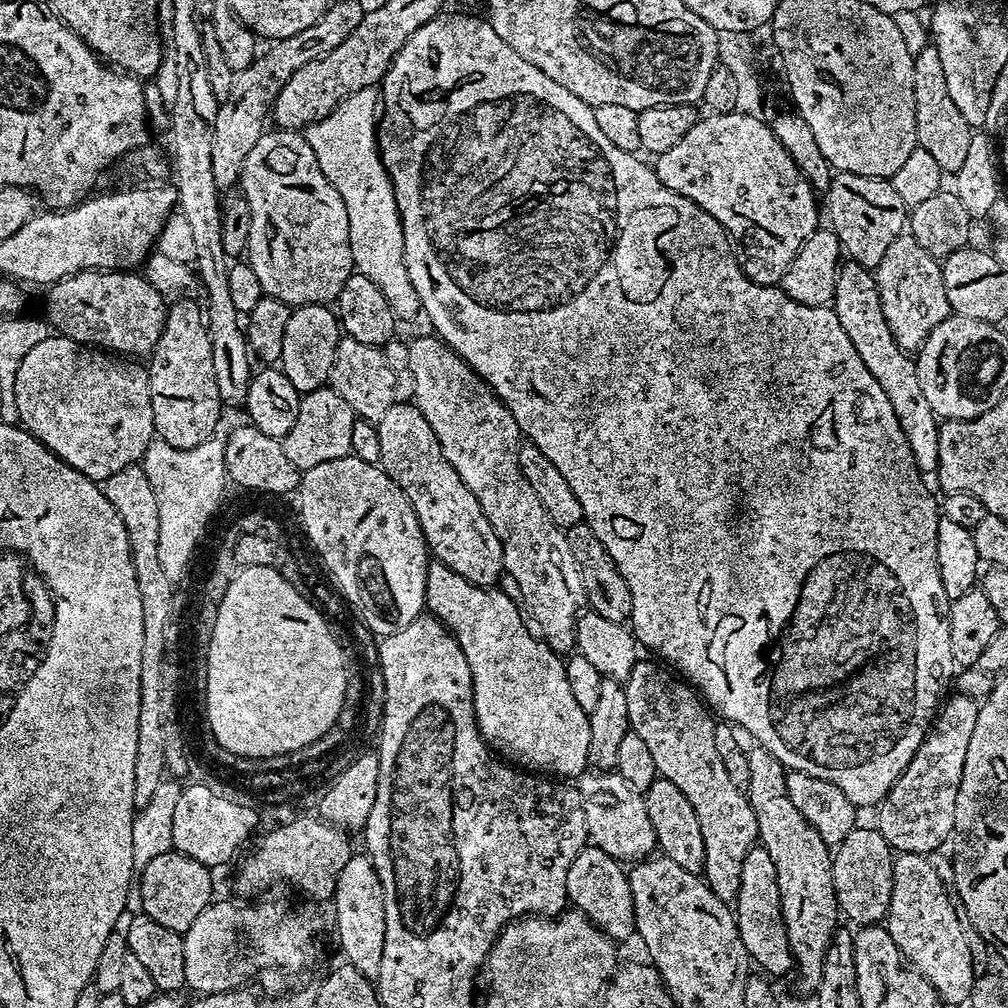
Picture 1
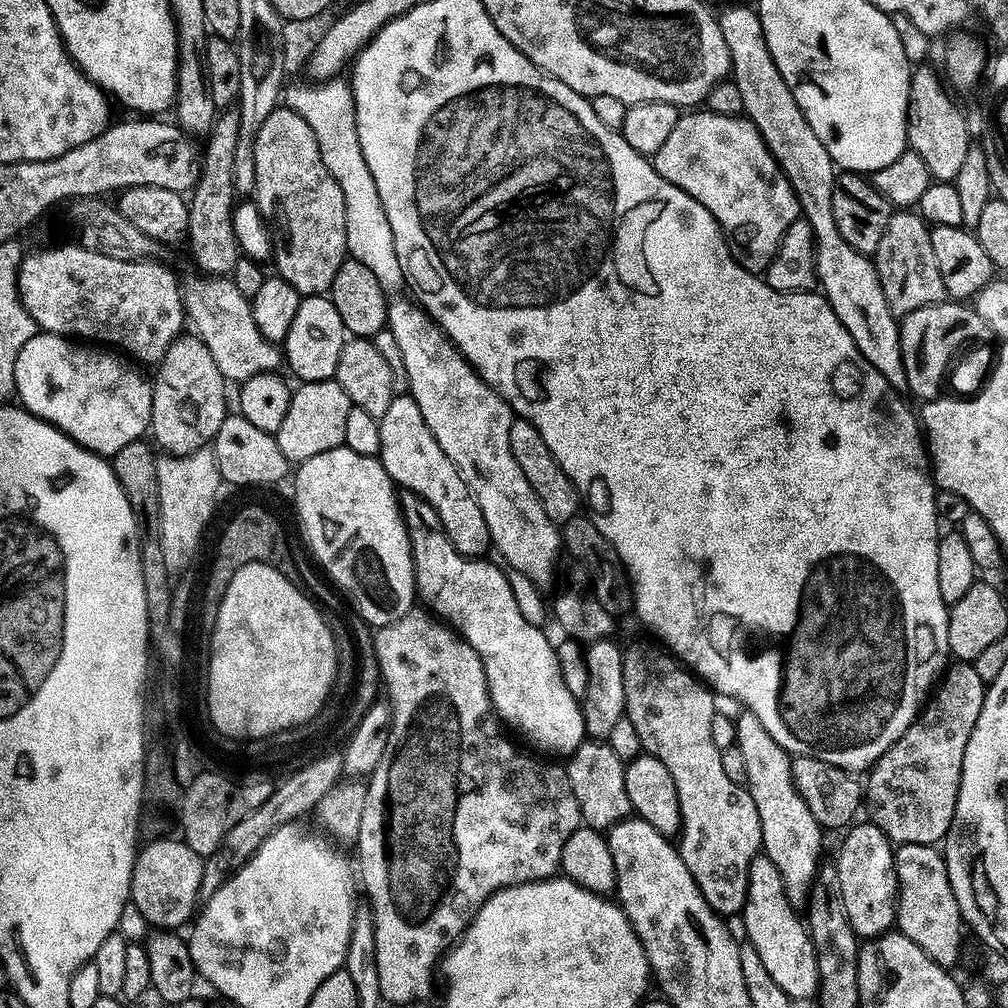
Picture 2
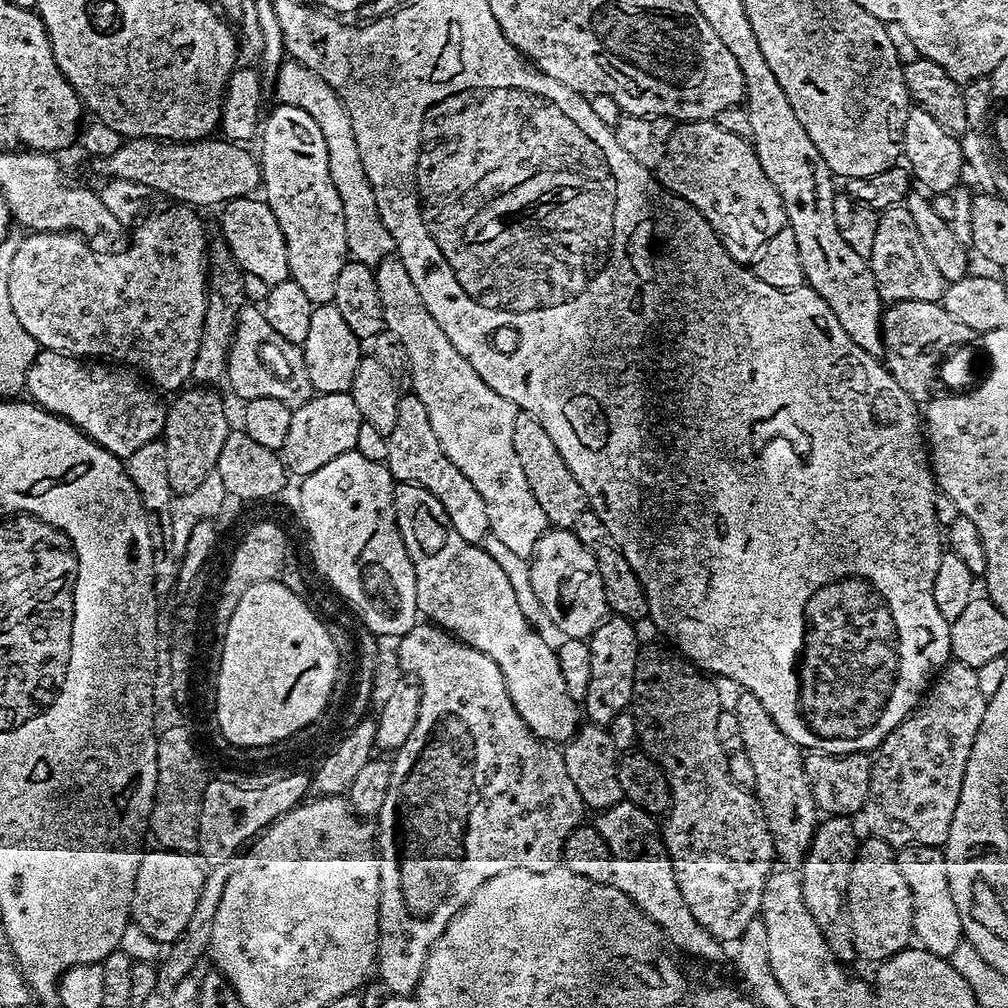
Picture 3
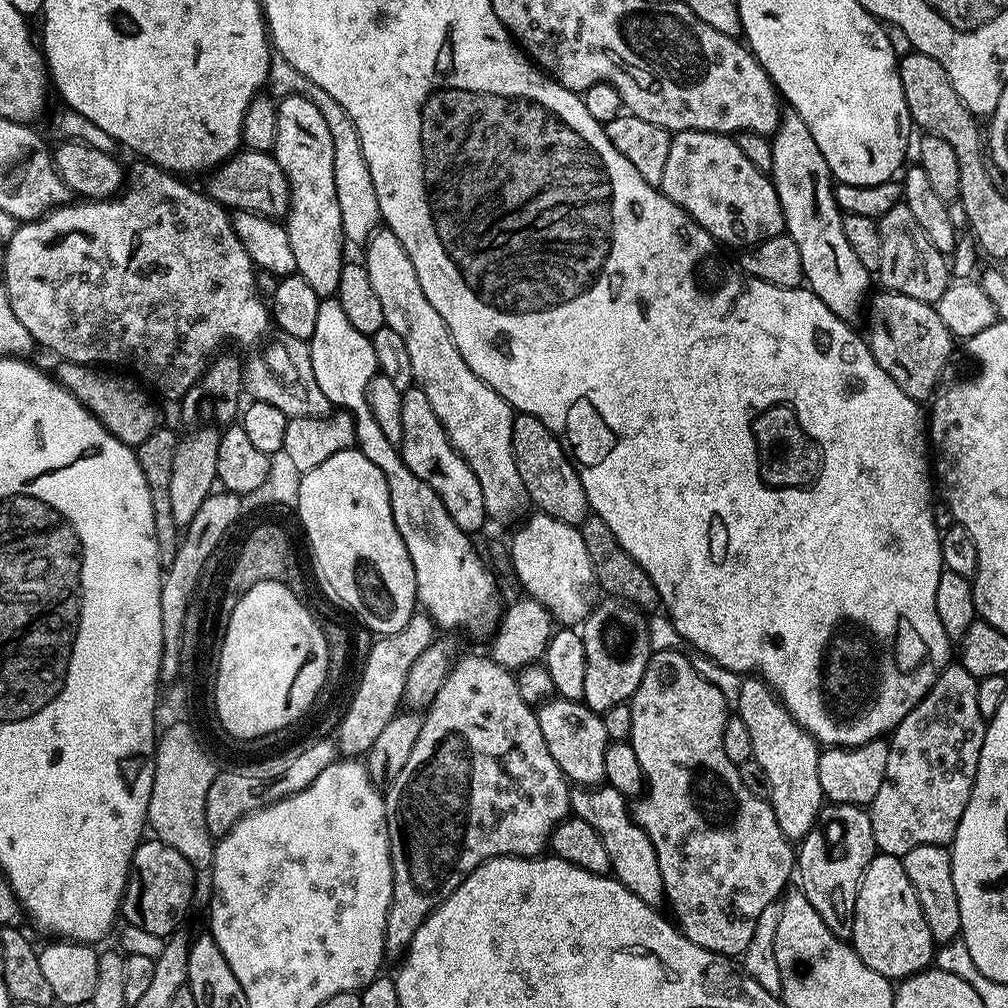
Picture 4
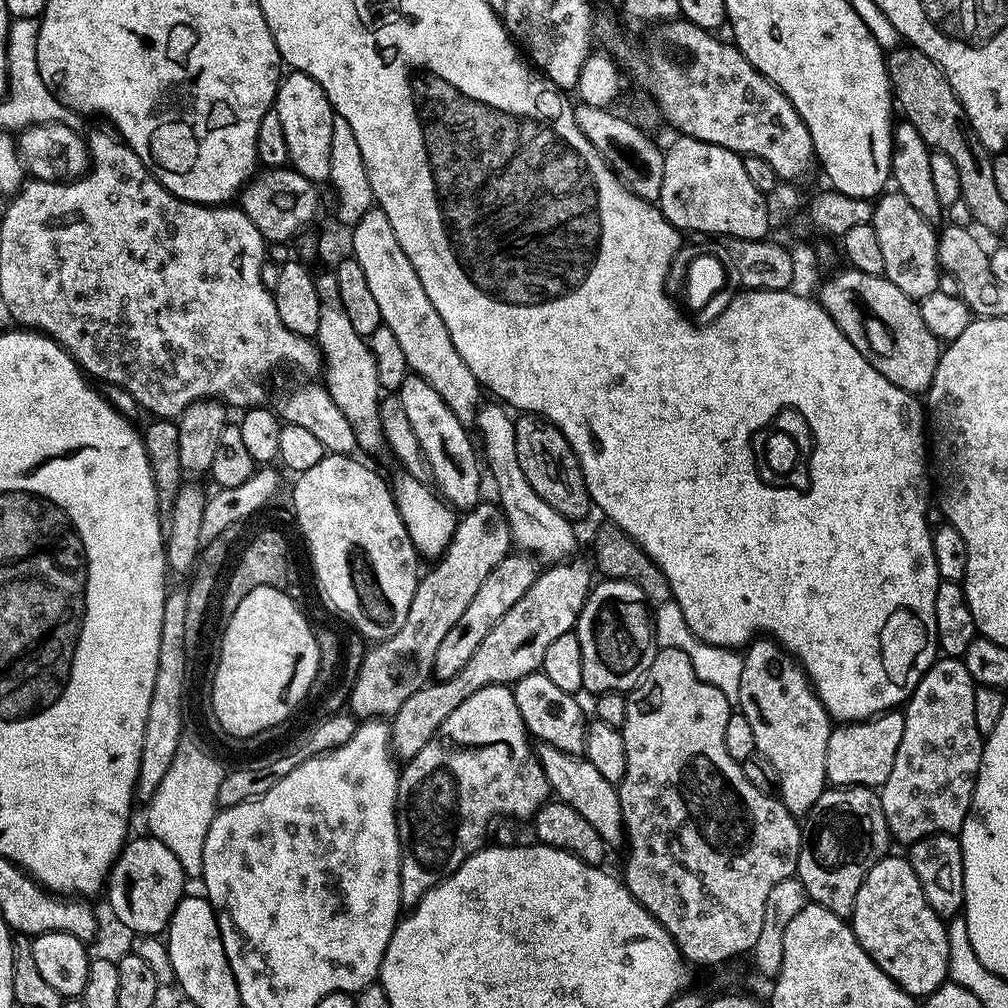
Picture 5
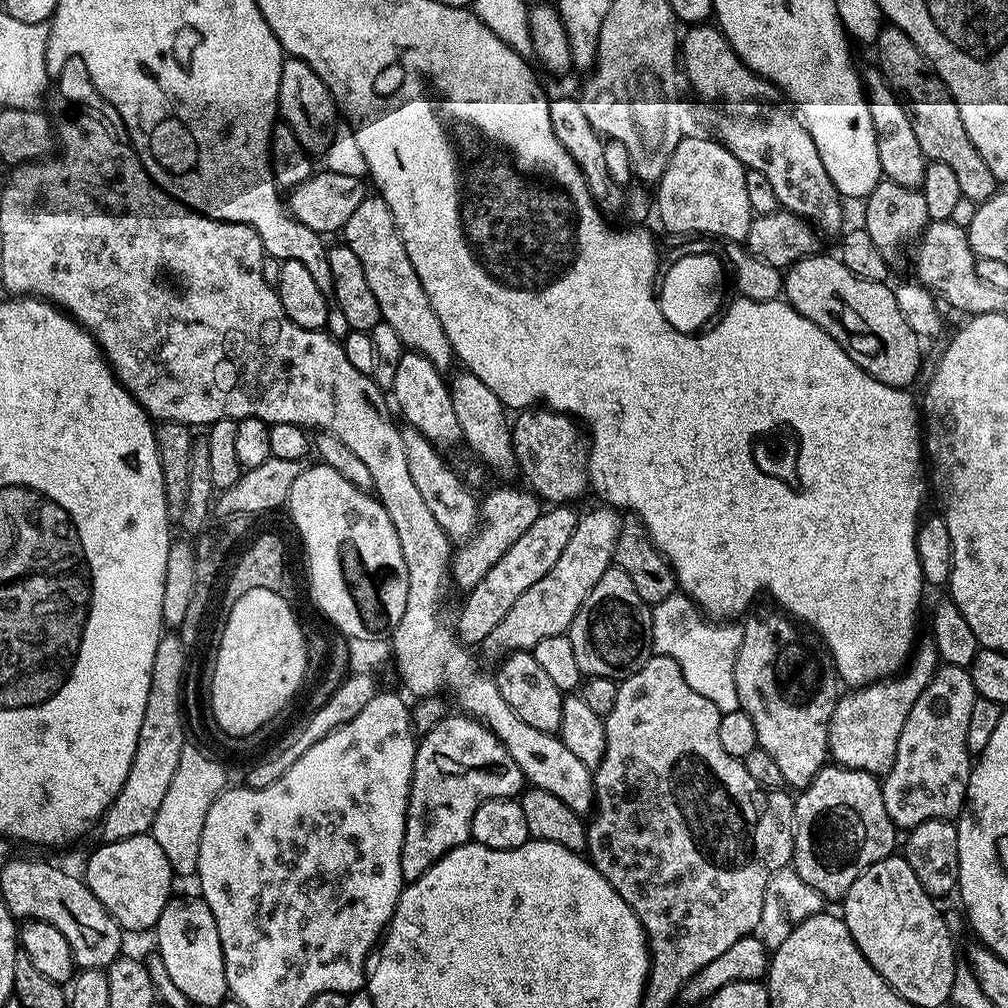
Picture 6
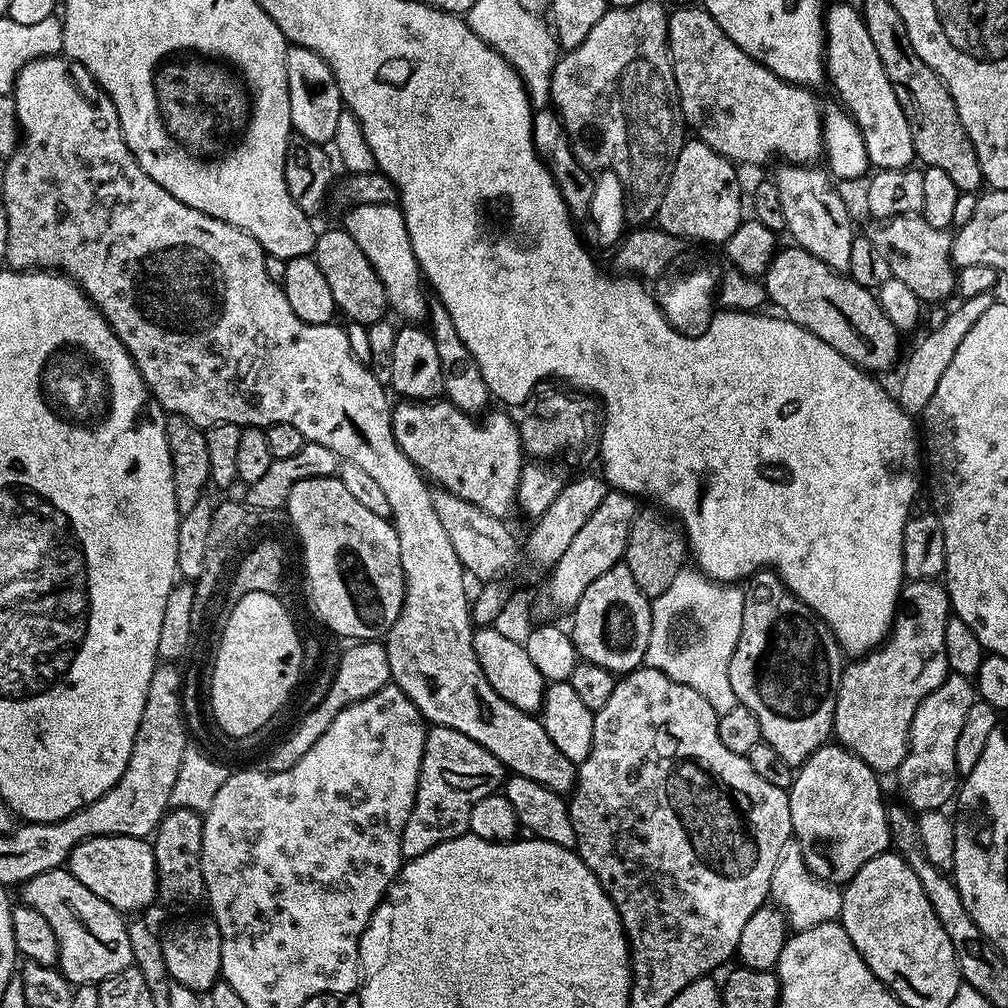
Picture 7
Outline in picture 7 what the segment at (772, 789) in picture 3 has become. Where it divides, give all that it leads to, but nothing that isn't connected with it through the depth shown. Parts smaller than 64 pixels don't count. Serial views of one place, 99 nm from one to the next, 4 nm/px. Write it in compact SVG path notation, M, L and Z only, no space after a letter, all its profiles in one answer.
M761 570L750 577L742 610L742 634L730 658L730 686L734 686L737 701L758 718L763 743L773 747L791 766L805 764L810 754L829 743L833 735L832 723L842 671L840 656L842 649L827 622L793 596L775 571Z

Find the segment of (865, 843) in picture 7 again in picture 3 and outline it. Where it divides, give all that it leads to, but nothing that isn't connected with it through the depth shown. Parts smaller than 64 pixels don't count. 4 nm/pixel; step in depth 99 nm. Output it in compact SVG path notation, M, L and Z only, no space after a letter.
M829 816L819 821L816 835L812 837L812 846L802 862L804 872L800 876L806 910L810 910L814 922L818 922L818 930L822 930L826 946L830 946L833 955L845 966L851 965L851 960L857 959L848 917L848 883L858 851L858 839L856 840L852 823L851 819L841 816Z

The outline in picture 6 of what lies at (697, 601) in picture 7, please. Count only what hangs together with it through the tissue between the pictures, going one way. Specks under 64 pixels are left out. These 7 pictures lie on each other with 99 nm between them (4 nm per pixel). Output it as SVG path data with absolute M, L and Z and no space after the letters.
M677 591L652 608L652 651L674 658L682 666L682 676L698 694L710 698L721 714L741 711L734 666L742 646L743 627L736 622L717 622L701 612L691 596Z

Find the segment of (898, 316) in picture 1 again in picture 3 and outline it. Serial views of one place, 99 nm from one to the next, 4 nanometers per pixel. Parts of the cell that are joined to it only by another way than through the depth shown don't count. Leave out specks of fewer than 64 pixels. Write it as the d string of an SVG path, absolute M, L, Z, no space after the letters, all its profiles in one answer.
M889 210L882 216L880 233L870 257L876 285L893 296L893 301L934 300L939 301L946 288L944 276L938 270L938 262L927 249L919 233L916 221L908 210Z

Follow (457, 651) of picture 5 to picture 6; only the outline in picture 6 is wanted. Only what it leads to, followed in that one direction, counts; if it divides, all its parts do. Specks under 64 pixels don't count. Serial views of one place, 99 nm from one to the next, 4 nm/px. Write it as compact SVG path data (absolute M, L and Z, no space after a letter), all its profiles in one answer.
M552 506L541 511L526 534L522 534L490 567L486 576L463 597L464 609L460 612L460 622L454 628L465 644L483 645L490 630L494 630L494 626L498 626L498 622L510 614L510 606L514 606L514 602L518 602L518 598L522 598L522 594L526 594L534 582L541 580L554 562L558 562L558 558L562 558L562 550L566 550L566 542L570 542L570 534L576 529L578 512L574 509L572 506Z

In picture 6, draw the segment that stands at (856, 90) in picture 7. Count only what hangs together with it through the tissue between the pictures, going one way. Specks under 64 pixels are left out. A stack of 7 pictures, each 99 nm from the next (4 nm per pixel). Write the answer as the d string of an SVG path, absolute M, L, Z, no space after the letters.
M865 71L862 79L870 106L870 118L874 122L874 130L878 138L878 162L883 179L898 182L898 186L919 188L920 183L924 181L926 161L922 154L922 146L918 146L918 138L914 135L914 126L910 126L910 118L906 110L900 105L900 100L888 87L888 83L879 71Z

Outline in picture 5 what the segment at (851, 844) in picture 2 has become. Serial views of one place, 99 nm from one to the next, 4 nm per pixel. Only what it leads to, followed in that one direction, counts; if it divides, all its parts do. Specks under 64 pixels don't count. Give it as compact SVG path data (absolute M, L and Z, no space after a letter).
M903 855L884 856L869 870L858 890L850 923L866 954L909 996L929 996L948 980L945 921L926 902L918 874Z

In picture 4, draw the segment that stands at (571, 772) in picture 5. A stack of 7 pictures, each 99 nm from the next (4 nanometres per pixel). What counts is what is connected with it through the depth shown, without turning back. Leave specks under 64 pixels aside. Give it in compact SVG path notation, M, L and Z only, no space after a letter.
M576 786L569 791L568 802L571 815L590 822L598 830L598 838L606 842L606 854L612 863L610 872L615 879L626 886L642 902L653 906L665 903L662 872L658 870L658 858L654 846L645 832L636 825L629 801L618 790L610 786Z

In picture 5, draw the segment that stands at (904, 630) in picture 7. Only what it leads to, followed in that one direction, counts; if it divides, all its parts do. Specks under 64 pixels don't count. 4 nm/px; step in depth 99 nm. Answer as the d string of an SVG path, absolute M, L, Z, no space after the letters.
M900 710L881 712L868 720L837 723L830 734L830 742L826 742L828 784L837 788L862 786L879 790L886 778L890 778L894 754L898 750L898 742L902 742L903 729L904 714Z

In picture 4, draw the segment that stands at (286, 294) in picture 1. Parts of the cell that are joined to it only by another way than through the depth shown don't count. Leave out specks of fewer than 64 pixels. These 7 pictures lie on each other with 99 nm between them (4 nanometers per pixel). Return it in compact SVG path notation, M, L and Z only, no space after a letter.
M290 95L277 103L278 128L274 155L282 174L288 179L288 215L286 227L290 248L294 250L296 272L321 298L335 297L338 278L346 263L346 241L342 230L342 210L338 210L338 190L334 190L334 142L330 138L330 126L318 107L306 95Z

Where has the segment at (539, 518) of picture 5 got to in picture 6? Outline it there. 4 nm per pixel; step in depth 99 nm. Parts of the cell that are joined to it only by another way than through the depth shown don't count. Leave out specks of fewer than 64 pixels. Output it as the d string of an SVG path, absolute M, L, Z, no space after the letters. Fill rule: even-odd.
M460 370L456 377L451 377L452 401L454 414L460 423L460 435L463 443L482 460L488 467L493 468L500 476L516 476L516 455L512 445L512 425L509 413L503 402L478 378L473 372ZM508 415L508 416L507 416Z

